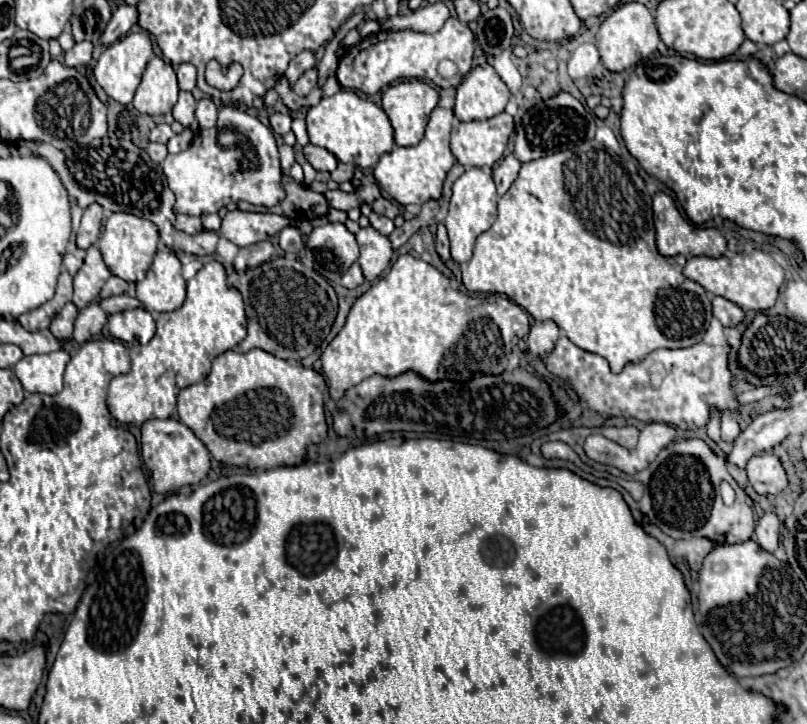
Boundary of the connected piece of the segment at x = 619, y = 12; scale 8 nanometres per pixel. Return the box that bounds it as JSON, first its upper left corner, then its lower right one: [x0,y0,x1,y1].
[596,2,660,72]

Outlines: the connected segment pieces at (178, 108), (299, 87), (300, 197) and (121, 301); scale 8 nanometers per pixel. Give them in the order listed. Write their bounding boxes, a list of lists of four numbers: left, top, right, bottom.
[[172,92,196,126],[292,68,318,96],[280,176,328,220],[98,294,142,314]]

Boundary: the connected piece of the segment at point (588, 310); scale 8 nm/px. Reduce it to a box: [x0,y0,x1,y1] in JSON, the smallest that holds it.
[462,140,712,372]

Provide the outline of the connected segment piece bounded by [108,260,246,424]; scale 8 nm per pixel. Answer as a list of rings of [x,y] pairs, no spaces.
[[[210,260],[196,272],[194,278],[186,284],[186,300],[174,312],[162,312],[156,320],[156,334],[144,346],[134,346],[130,350],[132,368],[128,374],[120,374],[110,382],[108,388],[108,410],[110,414],[124,424],[142,424],[150,418],[170,418],[176,410],[176,396],[182,388],[204,380],[210,372],[212,360],[226,350],[232,350],[246,336],[246,316],[244,302],[240,292],[228,284],[226,270],[220,262]]]

